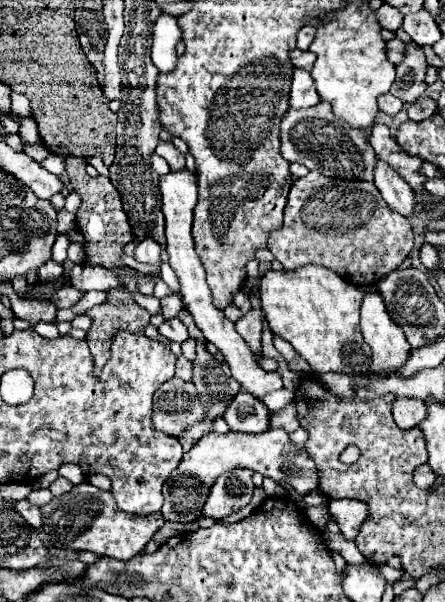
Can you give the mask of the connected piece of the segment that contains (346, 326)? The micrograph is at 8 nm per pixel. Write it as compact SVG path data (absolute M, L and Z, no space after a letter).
M311 266L295 272L267 270L261 280L261 306L271 332L285 338L317 374L361 374L371 366L371 348L359 336L359 304L363 290L337 272Z

